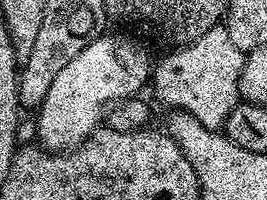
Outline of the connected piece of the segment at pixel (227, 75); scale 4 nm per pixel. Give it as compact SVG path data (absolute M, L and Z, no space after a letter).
M225 25L213 26L204 36L169 52L159 62L157 59L152 70L155 96L169 108L190 114L209 130L225 127L228 112L240 101L240 72L246 63L246 54L232 44Z

